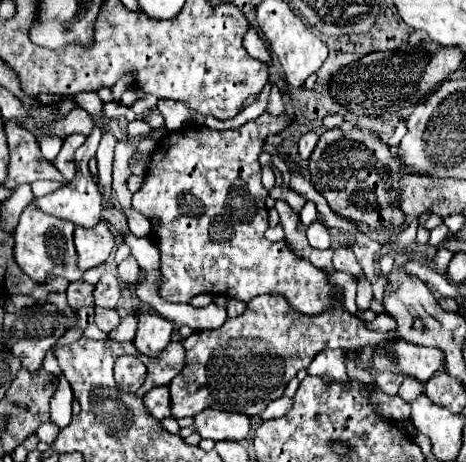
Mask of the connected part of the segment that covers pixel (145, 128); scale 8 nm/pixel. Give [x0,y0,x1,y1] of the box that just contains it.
[127,119,153,137]

